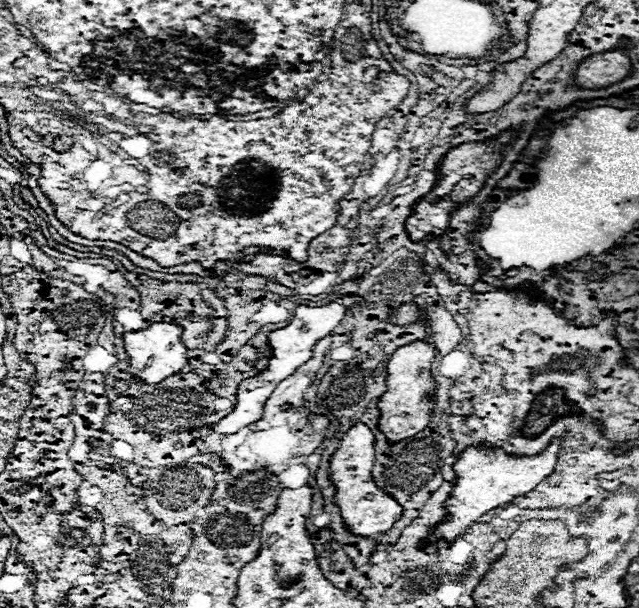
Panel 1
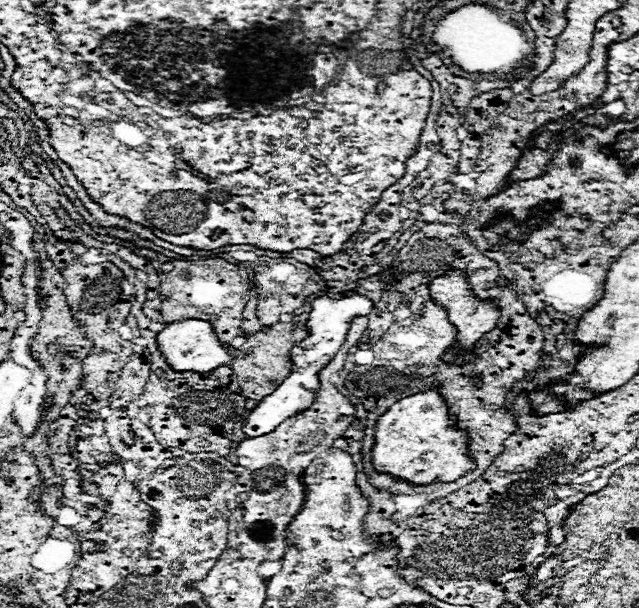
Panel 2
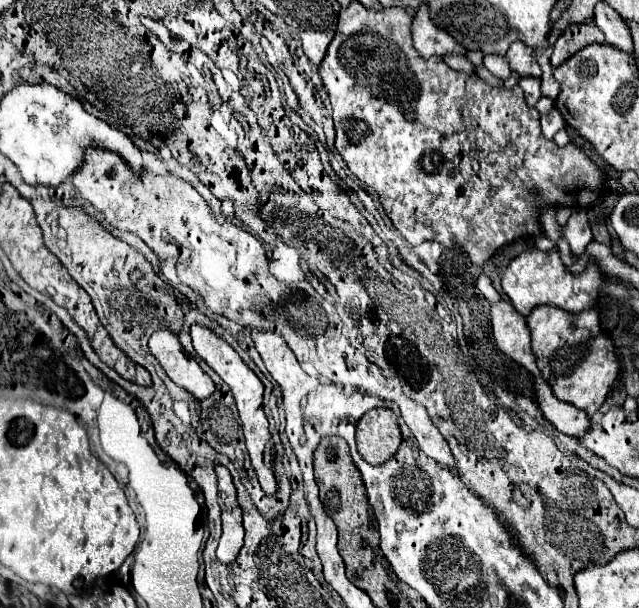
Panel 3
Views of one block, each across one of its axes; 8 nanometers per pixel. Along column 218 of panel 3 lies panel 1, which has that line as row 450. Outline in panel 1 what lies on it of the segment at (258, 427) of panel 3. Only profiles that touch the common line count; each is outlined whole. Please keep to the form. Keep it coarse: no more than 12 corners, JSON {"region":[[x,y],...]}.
{"region":[[352,426],[330,480],[354,534],[388,532],[404,508],[372,478],[376,438]]}

